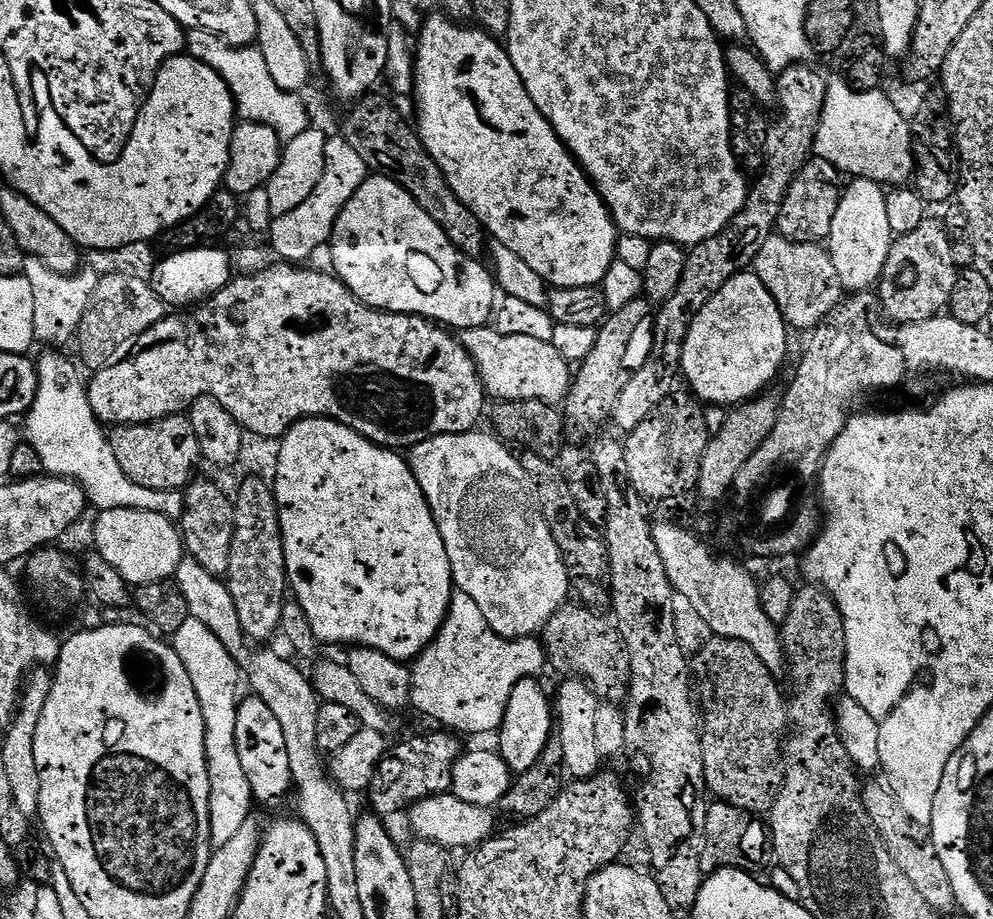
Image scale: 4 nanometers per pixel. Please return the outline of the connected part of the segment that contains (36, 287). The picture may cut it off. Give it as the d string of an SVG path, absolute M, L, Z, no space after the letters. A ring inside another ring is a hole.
M28 258L24 261L23 275L27 276L34 292L34 334L44 346L64 346L80 331L80 323L96 289L98 272L87 266L70 276L54 274L45 264Z

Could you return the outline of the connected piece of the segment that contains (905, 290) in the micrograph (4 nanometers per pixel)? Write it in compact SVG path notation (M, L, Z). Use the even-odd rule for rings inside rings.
M925 218L916 230L905 236L896 236L888 255L889 265L916 264L916 281L913 284L895 284L884 278L879 281L878 295L880 307L884 315L893 324L913 324L926 322L930 318L941 315L950 302L950 294L954 294L954 282L958 269L952 253L952 237L947 227L932 218Z

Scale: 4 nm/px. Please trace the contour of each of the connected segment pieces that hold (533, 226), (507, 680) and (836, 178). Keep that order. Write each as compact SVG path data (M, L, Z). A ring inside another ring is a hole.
M436 14L432 16L424 25L420 28L420 41L417 39L414 44L414 55L416 57L416 86L414 89L414 101L416 100L416 108L420 111L420 128L418 124L418 135L420 140L424 143L424 148L434 158L434 162L438 162L438 166L444 172L446 182L450 186L450 190L454 190L454 194L472 211L478 218L478 222L484 227L485 233L495 243L506 246L510 250L514 250L514 254L518 254L518 258L522 258L522 262L526 262L526 266L530 266L530 270L534 270L534 274L541 276L545 282L552 288L573 288L574 286L590 286L595 288L603 285L604 275L606 270L610 270L613 260L618 256L618 229L616 224L612 220L612 214L608 211L608 206L605 204L602 197L596 193L596 188L592 185L592 181L588 179L588 176L581 168L580 163L576 160L576 157L568 151L567 146L556 136L555 130L550 126L550 122L546 122L546 118L538 110L538 106L534 106L534 98L530 98L530 94L526 94L526 86L522 86L522 78L518 78L518 70L514 70L514 62L510 62L508 57L507 47L497 37L491 36L489 32L485 32L483 28L479 26L465 26L462 24L456 24L454 21L450 21L443 14Z
M456 590L440 632L411 665L410 704L445 729L460 734L469 732L472 736L479 732L495 733L504 720L514 686L525 678L539 677L543 668L546 653L539 639L507 640L494 634L474 598Z
M819 158L809 159L798 178L790 182L786 202L782 202L782 214L778 214L776 232L790 242L823 245L830 235L830 226L834 226L834 214L838 214L842 195L840 180L842 173L833 164Z

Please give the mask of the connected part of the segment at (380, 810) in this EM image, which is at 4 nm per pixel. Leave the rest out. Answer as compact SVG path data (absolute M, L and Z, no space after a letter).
M436 730L429 736L416 736L413 740L393 743L384 753L382 762L372 778L366 799L372 803L371 811L381 818L405 810L431 796L445 795L452 786L452 771L462 755L461 737L448 730Z

